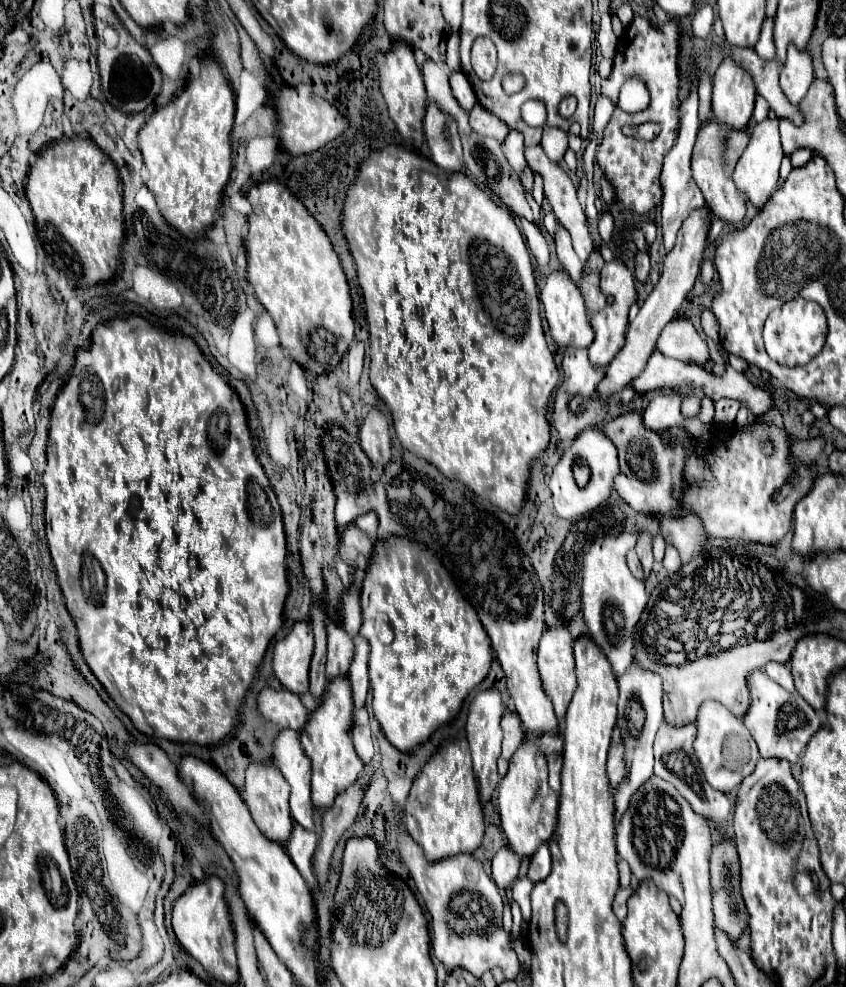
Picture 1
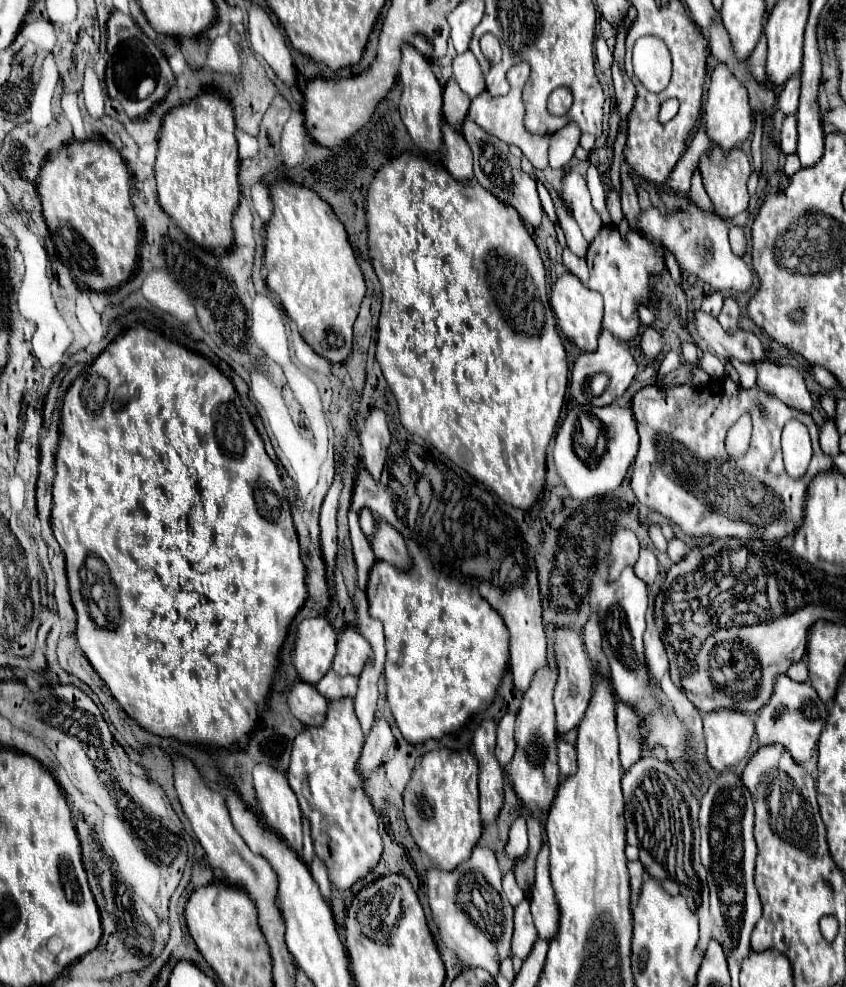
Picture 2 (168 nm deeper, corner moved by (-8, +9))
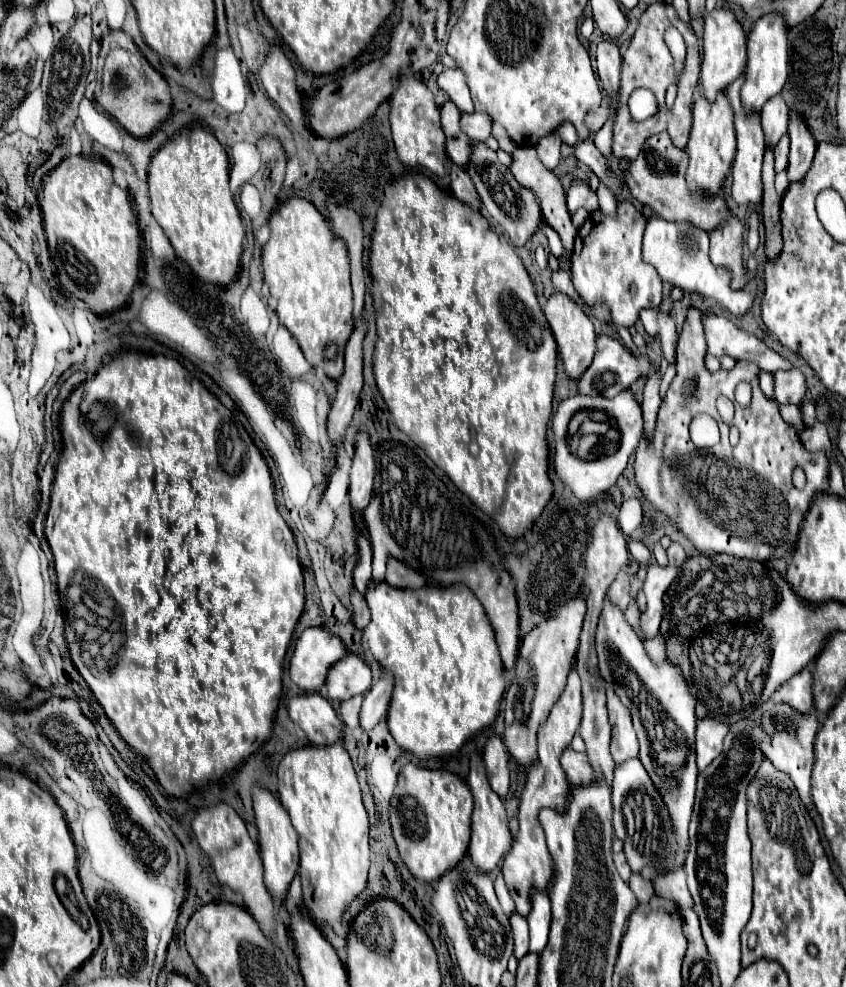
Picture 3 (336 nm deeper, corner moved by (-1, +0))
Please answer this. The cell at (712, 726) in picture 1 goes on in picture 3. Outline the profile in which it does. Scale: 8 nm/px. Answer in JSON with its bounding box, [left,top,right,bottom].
[696,717,728,771]

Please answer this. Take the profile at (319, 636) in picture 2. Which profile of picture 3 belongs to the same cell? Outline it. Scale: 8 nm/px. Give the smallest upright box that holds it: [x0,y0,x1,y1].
[290,627,346,691]

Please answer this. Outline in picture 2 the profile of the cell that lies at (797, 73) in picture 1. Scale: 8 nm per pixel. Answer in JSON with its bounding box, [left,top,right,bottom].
[777,76,799,116]

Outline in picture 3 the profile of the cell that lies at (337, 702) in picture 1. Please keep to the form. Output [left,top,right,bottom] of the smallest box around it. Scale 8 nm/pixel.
[278,739,370,931]

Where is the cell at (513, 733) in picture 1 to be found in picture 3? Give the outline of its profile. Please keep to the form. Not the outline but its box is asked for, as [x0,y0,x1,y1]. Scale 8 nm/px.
[484,735,510,797]

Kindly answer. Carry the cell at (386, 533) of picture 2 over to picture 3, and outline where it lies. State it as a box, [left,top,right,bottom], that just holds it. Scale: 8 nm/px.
[386,557,426,589]

